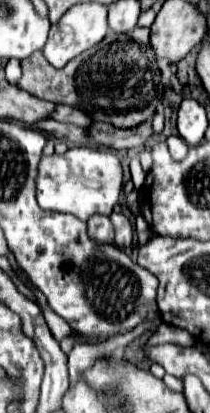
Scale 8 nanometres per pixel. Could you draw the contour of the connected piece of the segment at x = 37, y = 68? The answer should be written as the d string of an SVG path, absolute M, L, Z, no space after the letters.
M135 27L127 33L107 33L99 45L71 59L63 69L49 65L43 51L35 51L21 61L23 75L17 87L39 99L83 109L93 121L105 121L121 129L151 121L159 109L165 87L149 33L151 29L147 27Z

